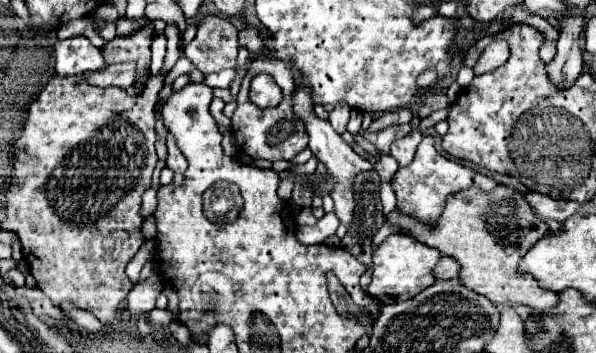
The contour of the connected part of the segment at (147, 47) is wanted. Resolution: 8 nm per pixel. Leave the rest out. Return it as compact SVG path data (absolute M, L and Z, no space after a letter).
M147 25L145 29L137 31L131 37L115 37L103 49L103 57L107 63L123 63L133 61L139 67L139 79L145 67L151 63L151 41L153 41L153 27Z

